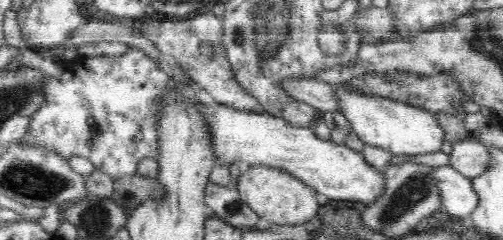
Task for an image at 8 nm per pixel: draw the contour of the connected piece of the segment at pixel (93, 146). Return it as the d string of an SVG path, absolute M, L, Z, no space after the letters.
M129 47L126 53L122 55L102 55L102 56L96 56L96 57L79 57L76 56L75 58L72 58L69 61L63 62L63 72L60 78L56 77L48 77L46 78L46 86L44 86L44 91L46 91L46 97L48 97L48 100L46 100L45 104L41 106L40 109L37 110L37 112L34 114L32 120L29 122L29 128L26 129L26 132L23 136L23 144L29 144L29 146L43 146L45 150L49 150L49 152L57 152L60 156L63 156L63 158L66 159L66 161L69 160L69 158L72 158L72 156L82 156L82 158L88 158L88 160L92 163L92 166L94 167L94 170L98 172L104 172L104 174L108 174L110 178L113 180L118 180L118 178L124 178L124 176L134 176L134 174L137 174L138 166L140 165L140 162L142 160L145 160L144 158L154 158L155 156L155 122L156 122L156 104L157 104L157 95L158 92L161 91L161 88L163 87L163 84L167 82L167 72L163 71L158 65L157 62L154 61L153 58L146 55L146 52L142 49L138 48L132 48Z

